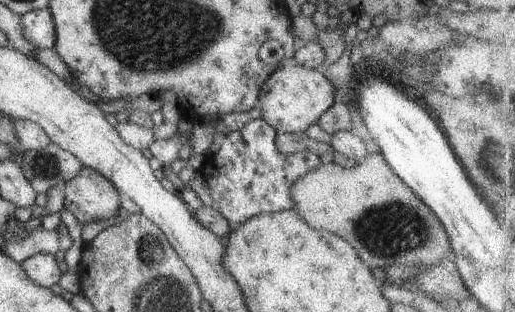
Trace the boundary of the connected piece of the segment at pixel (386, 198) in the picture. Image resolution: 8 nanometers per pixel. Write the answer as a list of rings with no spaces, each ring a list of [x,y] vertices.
[[[379,151],[368,153],[351,168],[342,168],[334,162],[318,165],[316,169],[292,181],[290,199],[291,209],[308,223],[308,227],[326,229],[342,237],[348,245],[356,249],[358,257],[366,263],[368,269],[390,265],[420,265],[425,268],[439,263],[442,255],[451,252],[448,235],[438,217],[399,177],[396,177]]]

